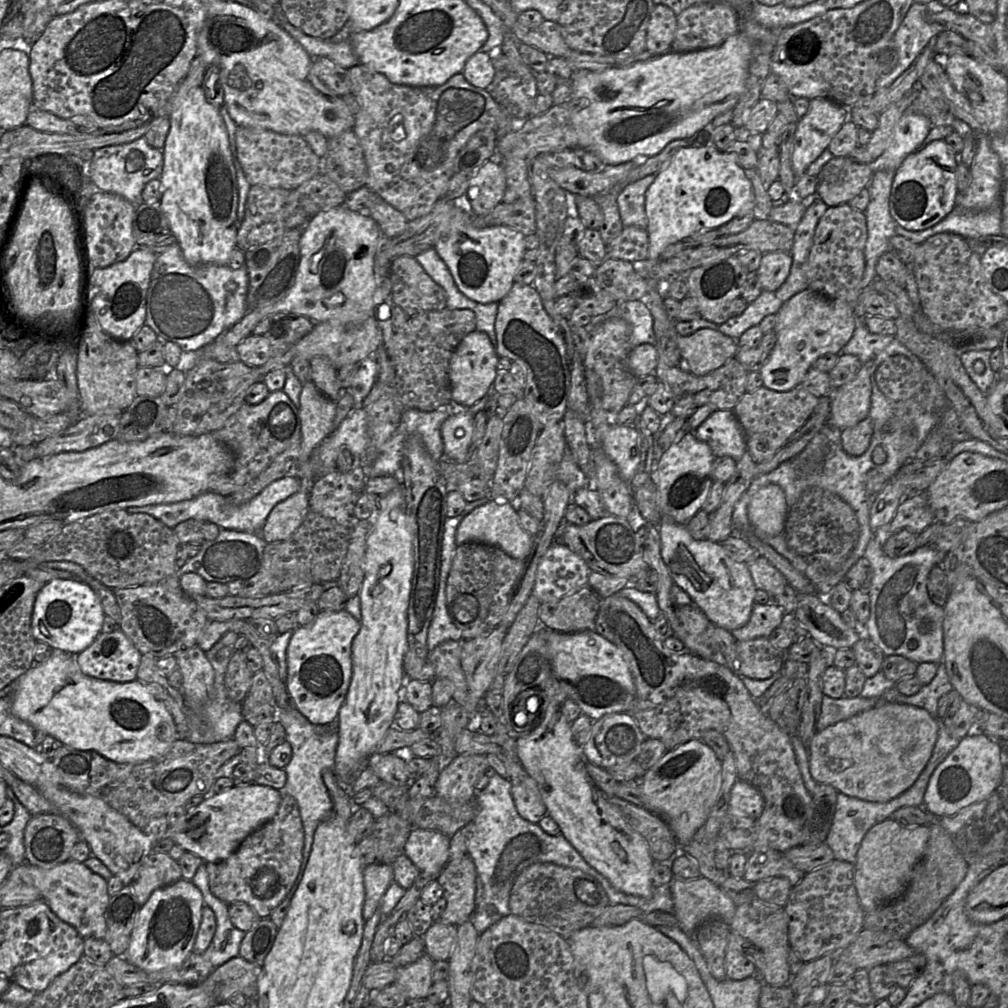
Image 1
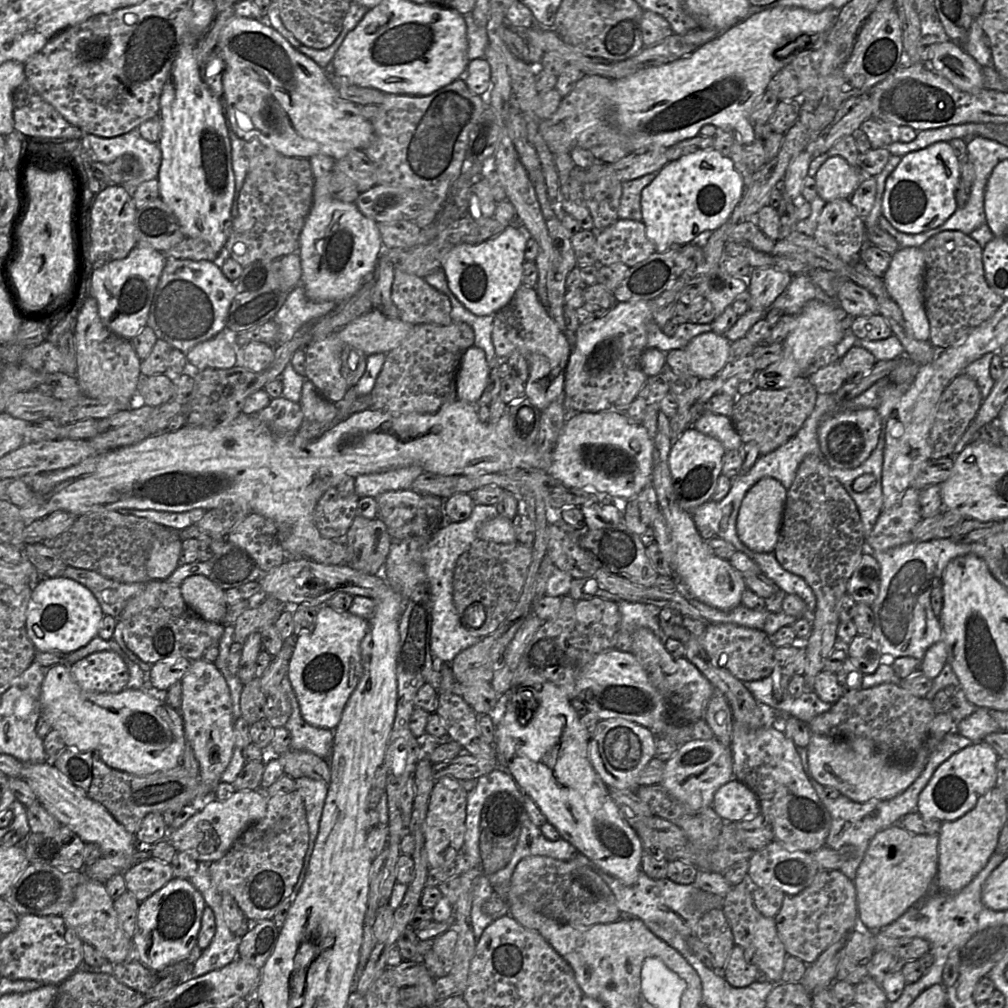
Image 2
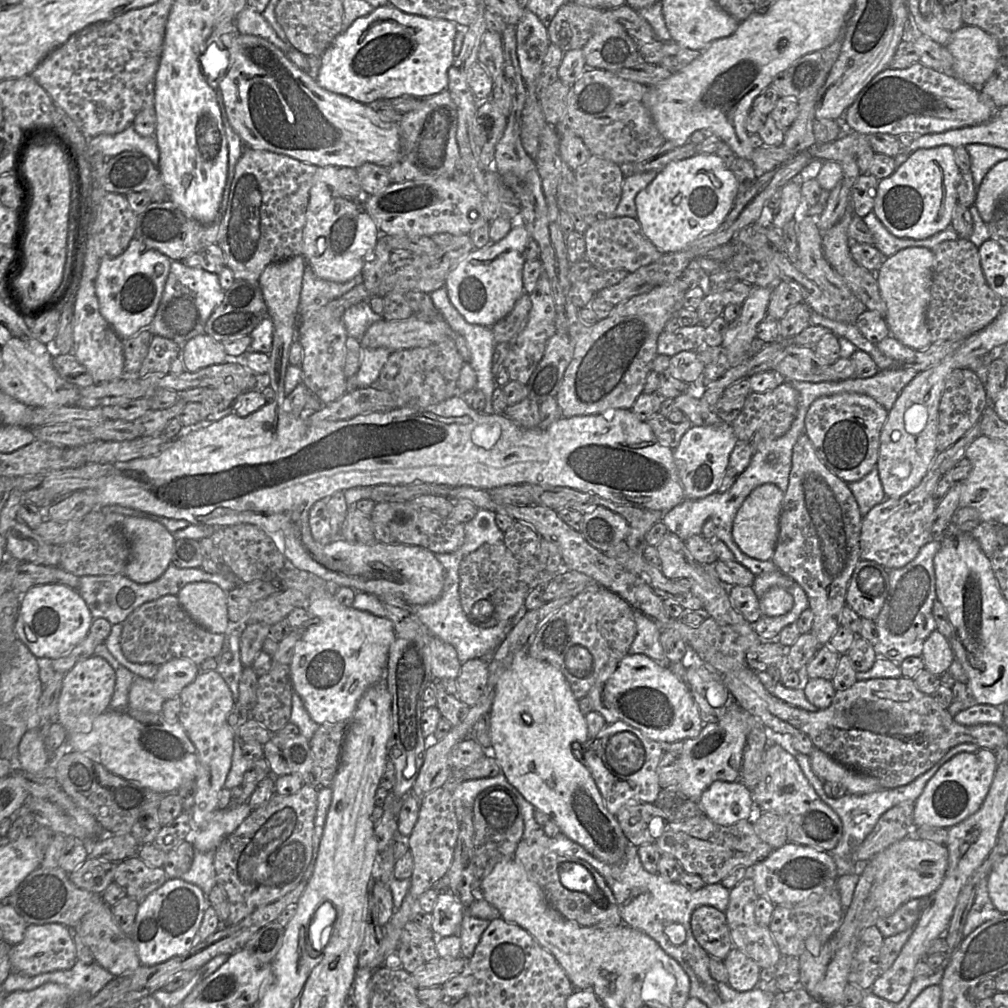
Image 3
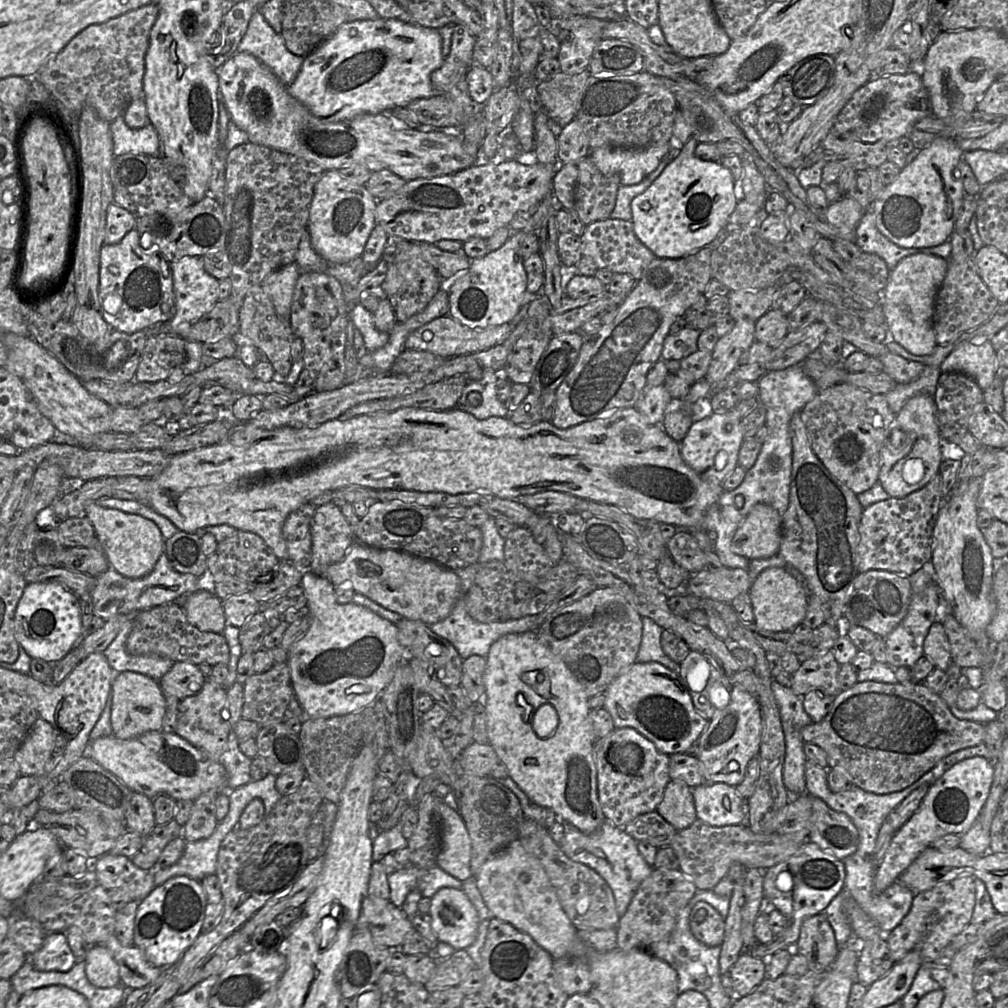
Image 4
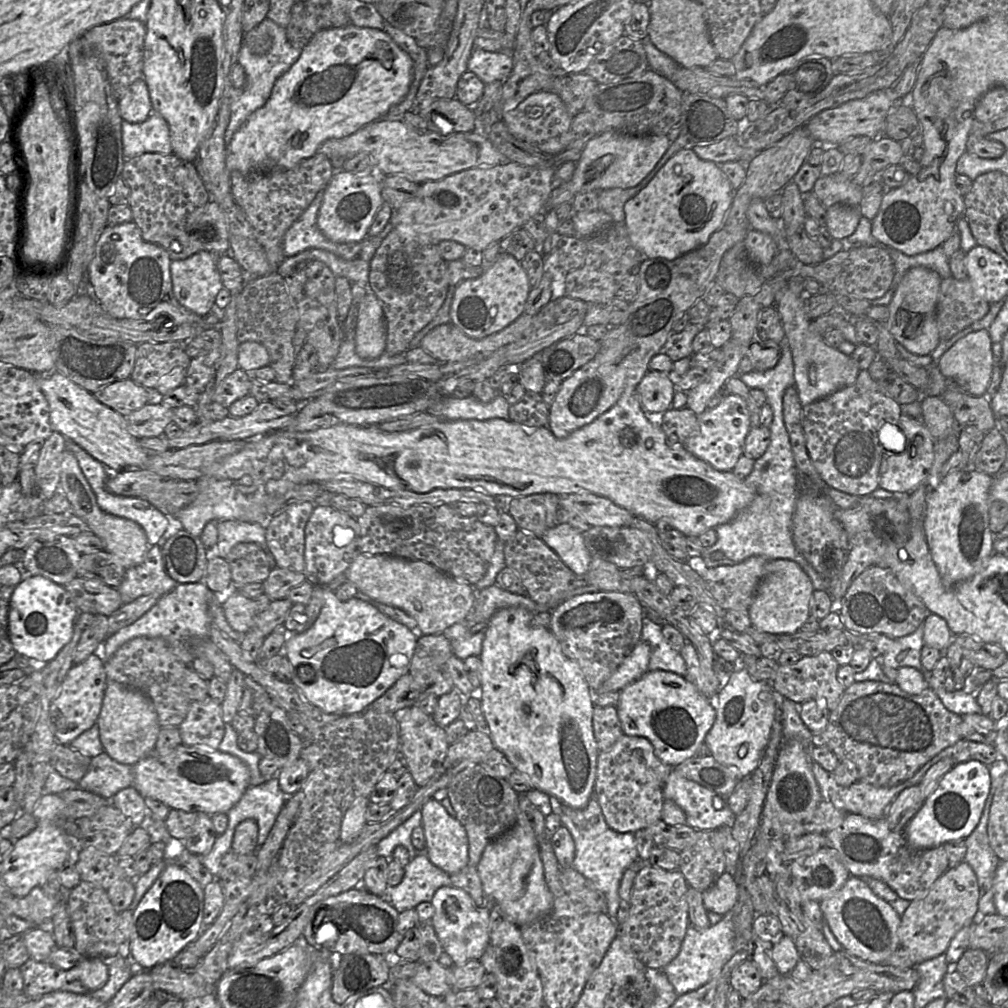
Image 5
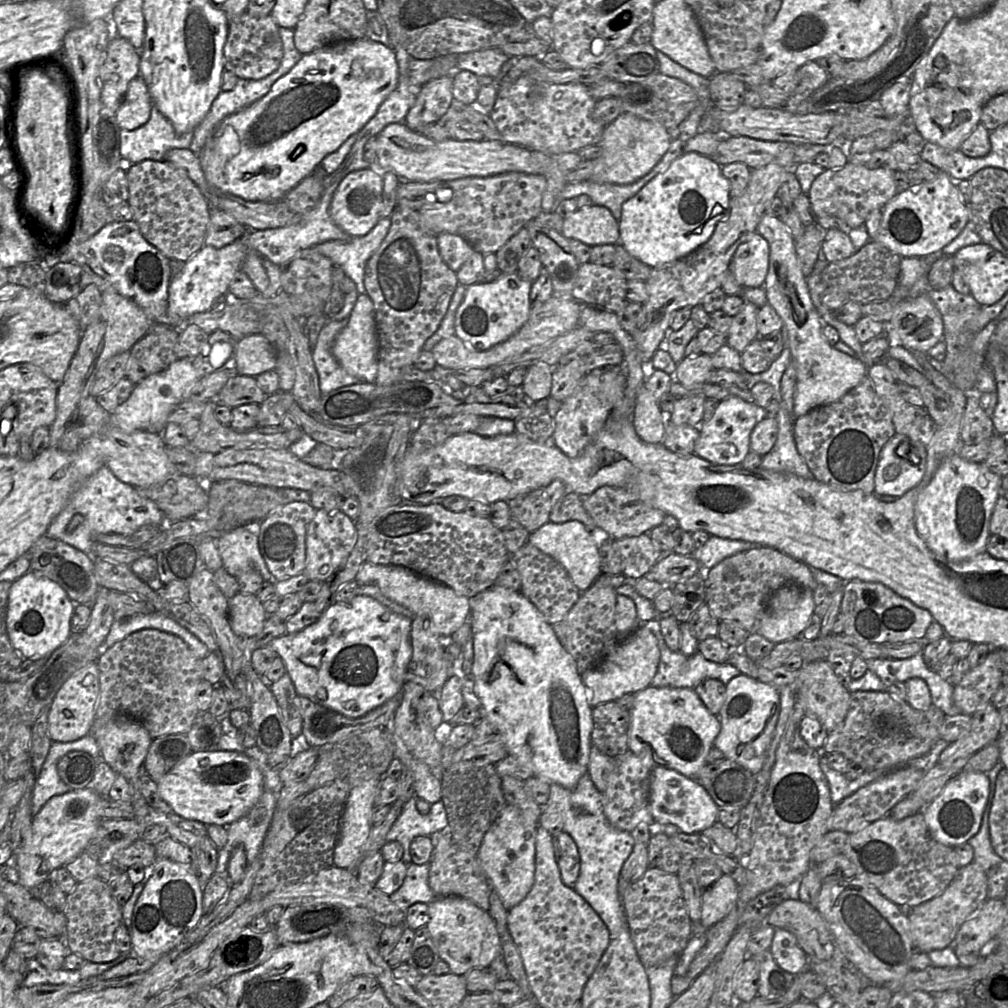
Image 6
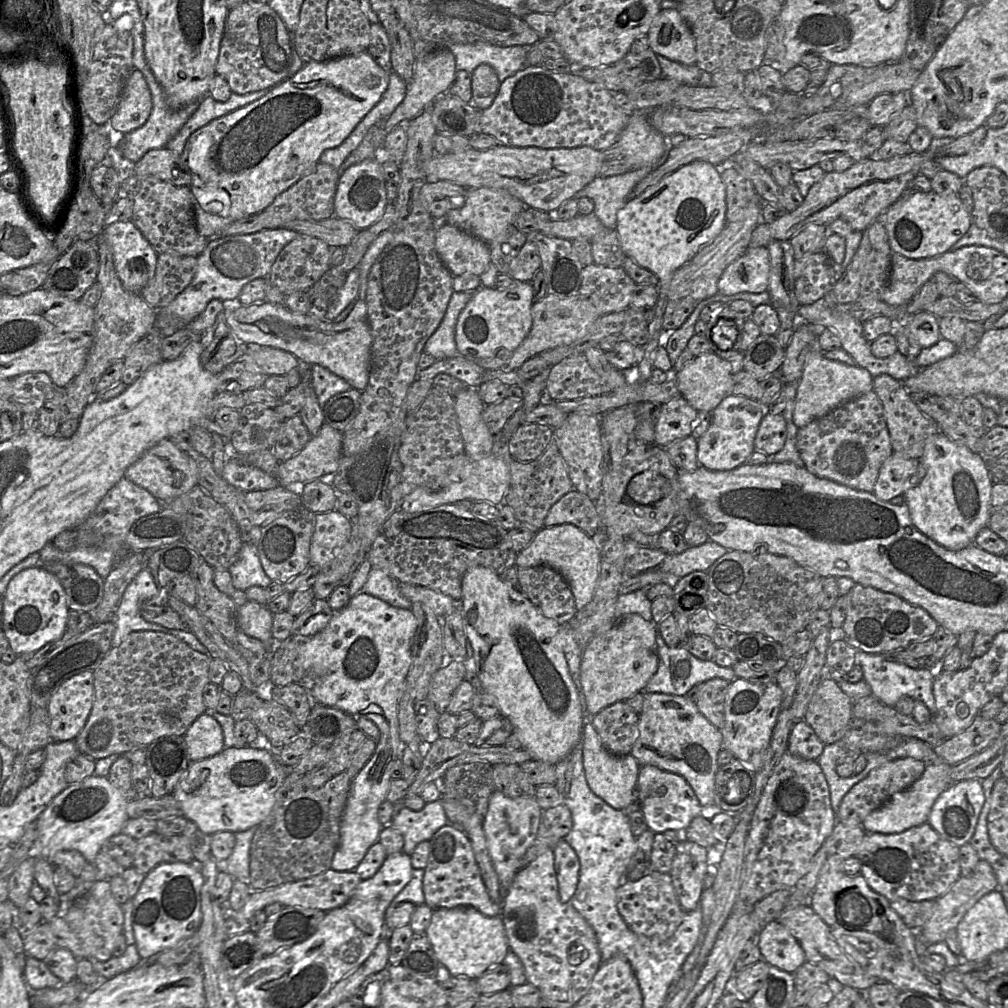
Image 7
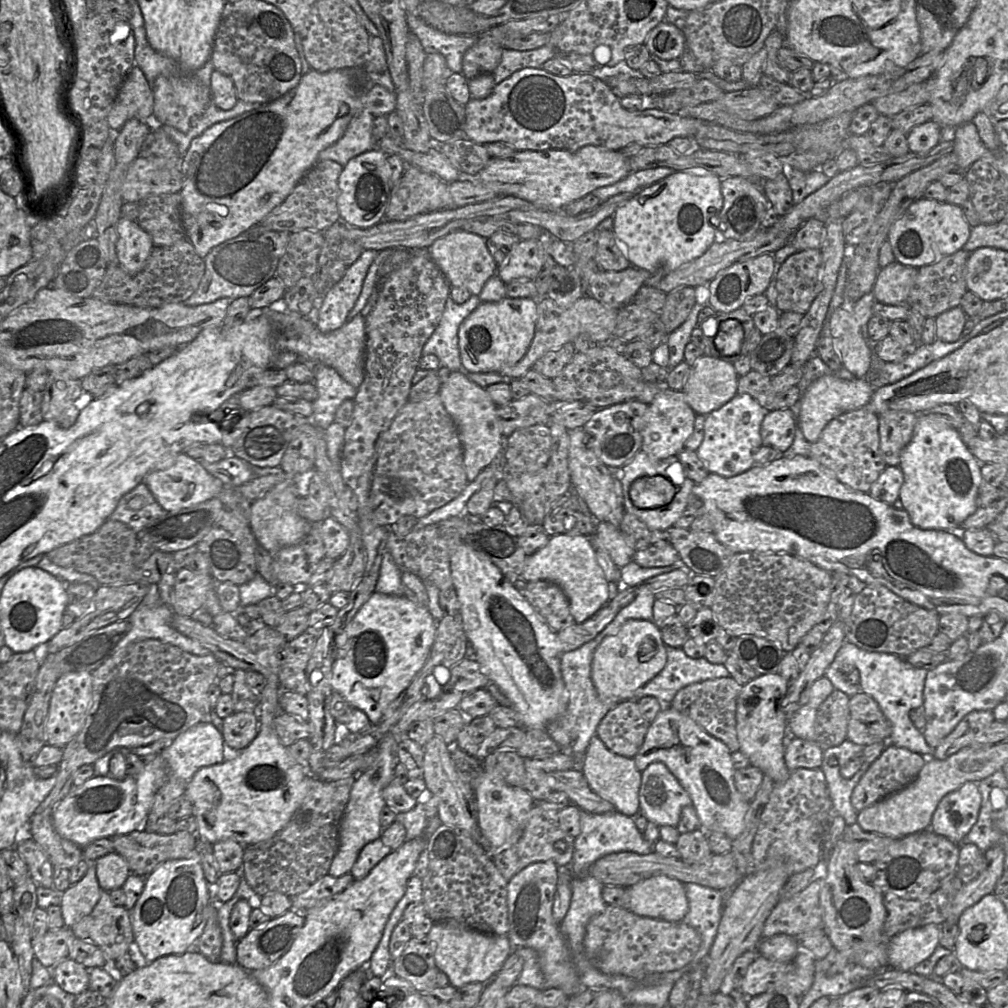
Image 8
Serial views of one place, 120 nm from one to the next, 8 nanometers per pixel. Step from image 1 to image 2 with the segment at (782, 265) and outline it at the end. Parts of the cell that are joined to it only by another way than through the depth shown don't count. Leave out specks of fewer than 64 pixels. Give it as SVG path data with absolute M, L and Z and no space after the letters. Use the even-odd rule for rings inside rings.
M755 267L748 278L749 309L768 310L788 286L791 275L771 267Z

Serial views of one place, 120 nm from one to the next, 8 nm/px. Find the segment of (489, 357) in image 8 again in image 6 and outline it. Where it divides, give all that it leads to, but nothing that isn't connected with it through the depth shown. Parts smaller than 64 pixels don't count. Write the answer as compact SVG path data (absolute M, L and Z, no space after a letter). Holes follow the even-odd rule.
M503 273L492 282L479 282L466 287L463 301L455 315L455 334L471 348L484 351L507 340L515 334L528 320L531 301L532 282L522 279L517 273Z

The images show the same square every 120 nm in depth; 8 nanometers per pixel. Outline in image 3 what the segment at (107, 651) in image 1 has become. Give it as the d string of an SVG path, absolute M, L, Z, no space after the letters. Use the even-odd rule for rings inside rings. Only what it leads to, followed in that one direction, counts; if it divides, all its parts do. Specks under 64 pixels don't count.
M96 655L77 662L64 674L56 721L64 727L67 735L88 733L91 730L94 719L110 708L115 681L116 674L112 666Z

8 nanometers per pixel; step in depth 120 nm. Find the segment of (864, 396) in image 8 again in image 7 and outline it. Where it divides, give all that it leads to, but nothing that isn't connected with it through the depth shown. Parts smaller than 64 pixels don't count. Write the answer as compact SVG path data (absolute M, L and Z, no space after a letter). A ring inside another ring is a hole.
M816 342L807 354L801 378L797 382L793 421L798 429L803 428L846 401L873 390L873 387L873 377L868 370L827 359Z

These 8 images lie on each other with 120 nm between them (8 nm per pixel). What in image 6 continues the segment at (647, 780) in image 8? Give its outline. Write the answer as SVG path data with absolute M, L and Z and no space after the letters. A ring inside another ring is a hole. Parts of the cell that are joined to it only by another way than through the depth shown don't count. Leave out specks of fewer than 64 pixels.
M655 766L650 776L650 808L657 826L673 824L685 834L701 833L717 821L719 807L695 780L674 769Z

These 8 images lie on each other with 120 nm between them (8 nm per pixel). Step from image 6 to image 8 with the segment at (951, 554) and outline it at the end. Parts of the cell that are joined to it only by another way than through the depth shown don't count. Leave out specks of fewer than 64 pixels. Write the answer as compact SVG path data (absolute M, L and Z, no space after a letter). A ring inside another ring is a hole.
M918 415L912 439L901 453L899 467L904 474L899 499L914 526L923 530L958 531L962 522L976 511L976 499L982 481L981 463L970 452L958 430L943 419Z

